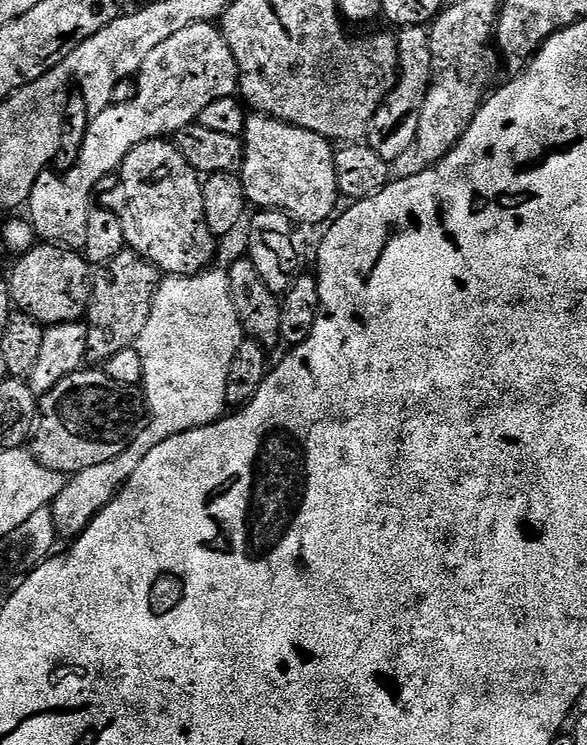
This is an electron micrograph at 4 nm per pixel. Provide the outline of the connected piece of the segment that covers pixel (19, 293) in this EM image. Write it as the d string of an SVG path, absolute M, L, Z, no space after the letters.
M40 242L28 252L19 253L16 265L8 276L8 285L12 291L13 305L19 311L30 314L39 324L51 326L54 324L75 324L85 319L88 303L92 297L93 269L79 251L68 246Z

